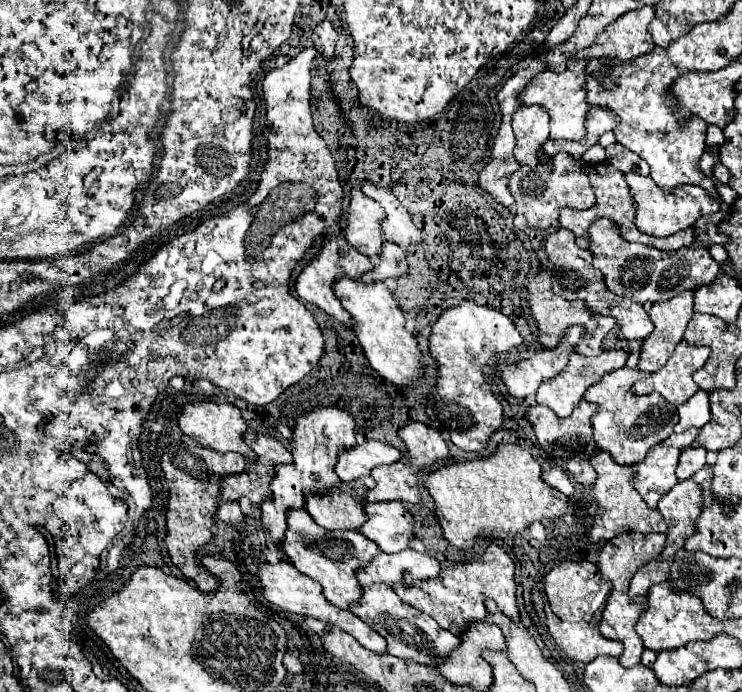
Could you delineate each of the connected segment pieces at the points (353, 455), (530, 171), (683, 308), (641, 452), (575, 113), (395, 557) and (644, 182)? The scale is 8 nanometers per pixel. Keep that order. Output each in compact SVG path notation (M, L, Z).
M369 440L365 444L355 446L355 450L345 450L345 454L341 454L341 458L337 460L335 470L343 482L351 484L357 478L371 476L371 470L375 466L395 464L401 460L403 460L401 450L377 440Z
M565 152L555 154L549 162L541 162L535 168L521 166L513 178L509 178L509 190L515 198L517 214L523 214L527 222L535 228L551 228L559 220L559 208L591 208L595 204L595 194L589 184L587 174L583 172L585 162L573 158Z
M685 290L683 294L657 302L651 306L649 316L655 330L643 340L641 358L637 368L643 372L655 372L671 358L675 346L681 342L689 320L693 318L693 296L697 290Z
M621 368L605 374L597 386L591 386L585 392L585 400L599 404L597 414L593 414L593 438L601 450L609 450L615 462L619 464L637 464L647 452L657 444L669 438L673 426L679 422L677 408L671 406L661 396L637 396L631 392L635 380L643 378L643 372L637 368Z
M573 60L569 62L567 70L557 74L551 70L545 70L541 74L537 74L533 78L533 82L529 82L529 86L525 86L525 92L521 92L521 100L523 104L541 104L549 110L551 116L551 138L563 138L563 140L581 140L581 136L585 134L583 128L583 120L585 120L585 110L587 110L587 90L583 88L585 80L587 80L587 66L591 60Z
M403 550L401 554L379 554L373 558L373 562L365 568L359 570L359 582L363 586L369 584L405 584L411 586L419 580L433 580L441 576L441 564L421 552L415 550Z
M625 174L625 180L631 188L631 194L637 202L637 214L635 214L635 226L651 236L665 238L675 232L681 232L685 228L691 228L693 222L701 216L715 214L719 210L719 204L699 186L685 184L681 190L675 190L673 194L667 194L655 186L655 182L649 176L637 176L637 174Z

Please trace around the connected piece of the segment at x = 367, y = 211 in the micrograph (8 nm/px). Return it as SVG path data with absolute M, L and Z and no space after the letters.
M359 188L351 190L349 204L349 224L343 230L349 244L353 244L361 254L373 258L383 250L383 232L385 210L371 198L367 198Z

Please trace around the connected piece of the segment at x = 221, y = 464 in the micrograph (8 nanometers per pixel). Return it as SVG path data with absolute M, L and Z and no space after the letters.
M183 442L183 444L171 444L165 450L161 458L161 466L165 472L170 493L167 505L167 538L165 538L169 556L173 564L183 572L183 576L195 580L201 592L211 594L213 590L217 590L217 580L205 568L199 568L199 562L195 562L195 554L203 544L211 542L213 538L211 528L215 524L213 516L217 514L217 508L219 508L219 520L225 524L241 524L241 520L245 518L237 502L219 504L221 500L219 486L223 476L245 472L247 460L241 454L233 454L233 452L221 454L193 442Z

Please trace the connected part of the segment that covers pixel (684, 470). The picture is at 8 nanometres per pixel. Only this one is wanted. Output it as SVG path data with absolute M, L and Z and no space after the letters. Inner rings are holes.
M687 448L679 458L679 466L677 466L679 480L691 478L697 470L701 470L707 464L705 456L707 456L707 450L703 448Z

